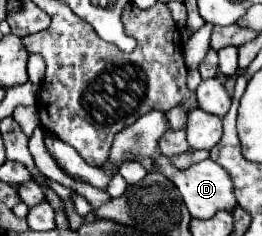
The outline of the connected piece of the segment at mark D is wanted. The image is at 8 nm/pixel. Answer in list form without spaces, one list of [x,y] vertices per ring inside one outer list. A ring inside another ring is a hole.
[[[160,157],[156,161],[158,161],[158,171],[164,173],[178,187],[178,191],[194,219],[212,219],[212,215],[216,215],[218,211],[232,211],[238,205],[236,197],[234,197],[234,185],[232,185],[230,175],[224,171],[224,167],[214,163],[212,159],[204,159],[184,171],[172,167],[168,157]]]

